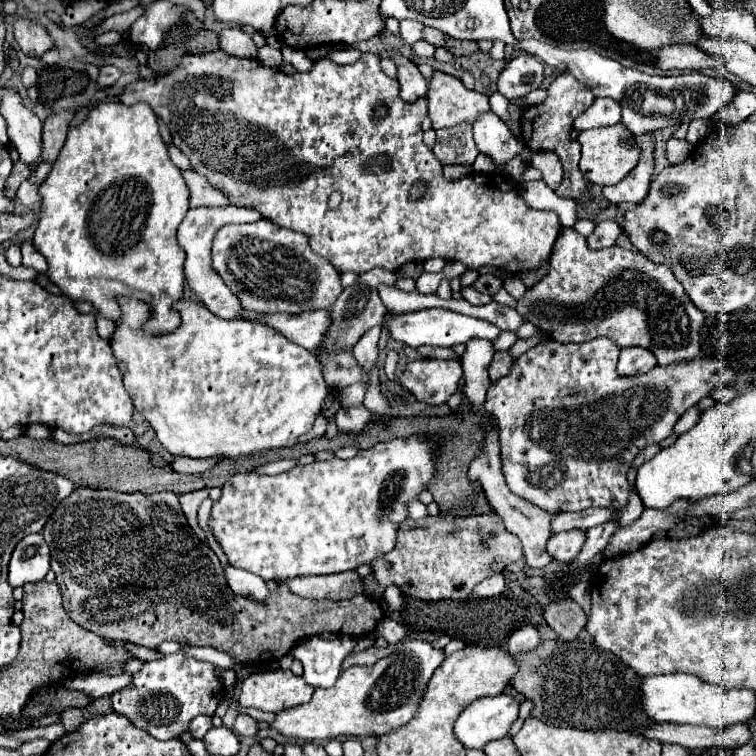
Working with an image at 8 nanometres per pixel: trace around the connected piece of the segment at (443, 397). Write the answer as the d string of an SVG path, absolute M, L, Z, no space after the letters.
M415 360L409 362L401 386L427 404L443 404L457 392L461 380L461 364L457 360Z

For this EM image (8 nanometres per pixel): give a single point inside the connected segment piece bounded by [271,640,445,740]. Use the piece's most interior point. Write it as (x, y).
(366, 700)

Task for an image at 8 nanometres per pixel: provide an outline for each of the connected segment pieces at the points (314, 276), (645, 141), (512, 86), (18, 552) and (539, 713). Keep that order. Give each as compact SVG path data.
M269 220L223 226L213 240L213 268L225 280L247 310L299 314L313 308L329 308L341 294L341 280L333 266L317 256L305 234L295 234Z
M643 134L635 138L637 144L643 150L643 156L639 164L615 186L603 186L603 196L613 204L639 204L647 198L649 186L651 186L651 174L653 174L653 152L655 152L655 140L651 134Z
M519 54L517 58L511 58L511 62L499 74L497 88L507 100L515 100L531 90L537 90L543 78L543 64L531 54Z
M43 534L25 536L13 550L9 560L9 586L19 588L25 584L35 584L49 572L49 546Z
M547 640L529 654L515 656L519 672L511 684L535 702L533 718L577 730L619 730L637 732L657 722L641 706L641 676L625 666L615 654L587 642Z

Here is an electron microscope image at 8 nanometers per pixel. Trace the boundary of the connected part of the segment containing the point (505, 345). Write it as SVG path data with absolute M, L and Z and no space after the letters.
M502 331L499 337L493 341L495 352L508 350L517 341L518 337L515 333L509 331Z

